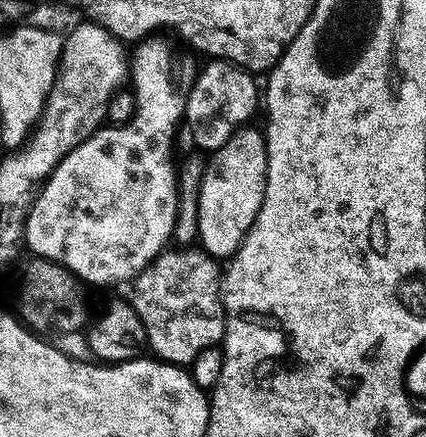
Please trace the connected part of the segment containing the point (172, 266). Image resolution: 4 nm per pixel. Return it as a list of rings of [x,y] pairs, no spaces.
[[[164,250],[145,270],[139,272],[130,284],[129,302],[132,309],[141,317],[141,325],[145,325],[147,347],[164,363],[189,365],[201,353],[201,349],[209,349],[222,344],[223,335],[227,332],[227,314],[223,311],[223,298],[219,295],[221,267],[206,251],[171,251]]]

